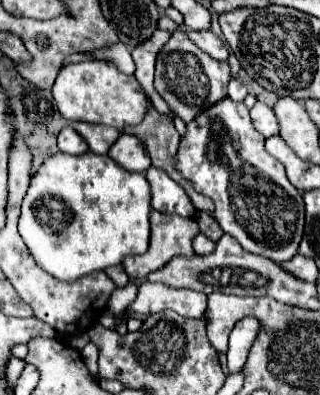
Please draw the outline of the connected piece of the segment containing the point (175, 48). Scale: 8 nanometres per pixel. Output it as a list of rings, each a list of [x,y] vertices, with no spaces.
[[[174,32],[164,48],[156,56],[154,88],[166,100],[176,116],[186,122],[192,122],[198,114],[208,110],[212,104],[228,98],[226,88],[230,82],[230,64],[210,58],[206,52],[196,48],[184,32]]]

